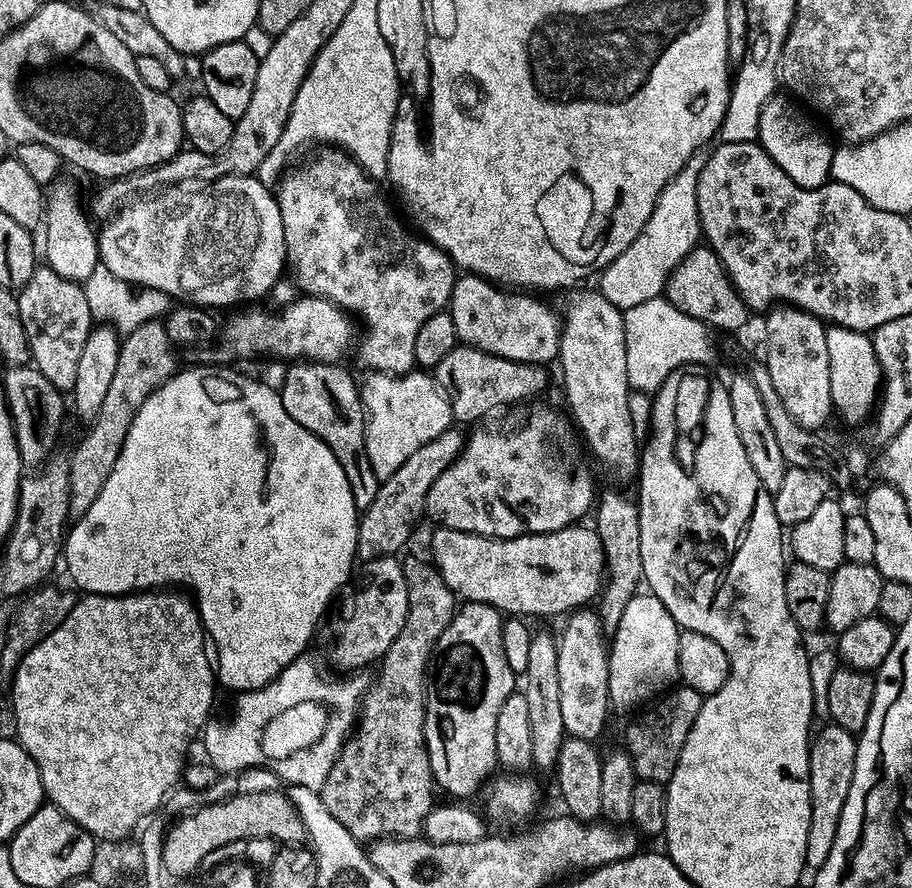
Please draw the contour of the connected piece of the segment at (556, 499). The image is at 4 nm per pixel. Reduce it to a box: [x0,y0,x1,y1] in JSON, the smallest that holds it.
[426,406,598,540]

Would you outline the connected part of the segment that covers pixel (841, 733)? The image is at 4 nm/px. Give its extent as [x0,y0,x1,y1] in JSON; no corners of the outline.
[805,722,857,870]

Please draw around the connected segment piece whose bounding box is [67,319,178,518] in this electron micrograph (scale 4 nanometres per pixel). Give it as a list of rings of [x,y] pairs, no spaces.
[[[159,319],[147,321],[121,339],[118,366],[114,369],[114,378],[108,387],[106,399],[102,401],[102,410],[98,410],[98,414],[87,425],[88,433],[81,438],[72,456],[67,457],[70,474],[69,517],[84,516],[86,510],[94,506],[94,498],[102,494],[102,486],[106,486],[106,478],[110,478],[110,470],[114,470],[118,454],[122,454],[126,434],[130,434],[130,426],[134,422],[134,414],[138,414],[142,402],[146,402],[154,390],[161,388],[177,372],[175,351],[177,349]]]

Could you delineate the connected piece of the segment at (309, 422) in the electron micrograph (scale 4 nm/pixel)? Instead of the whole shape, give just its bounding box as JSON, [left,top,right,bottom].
[279,362,381,510]

